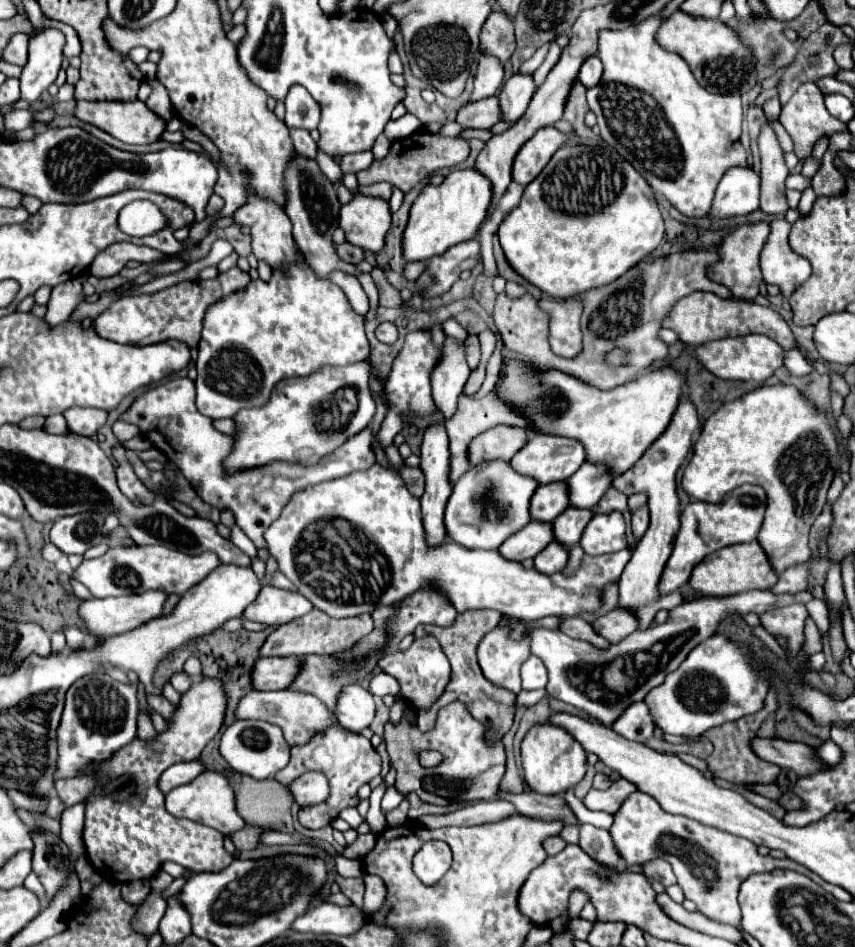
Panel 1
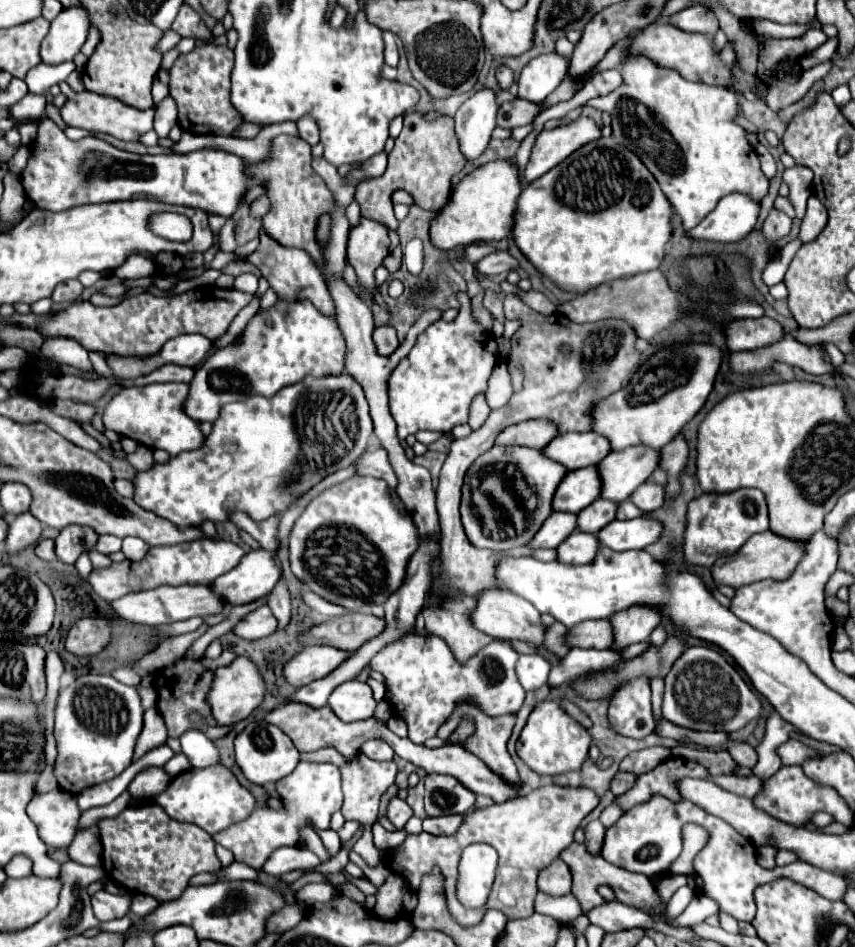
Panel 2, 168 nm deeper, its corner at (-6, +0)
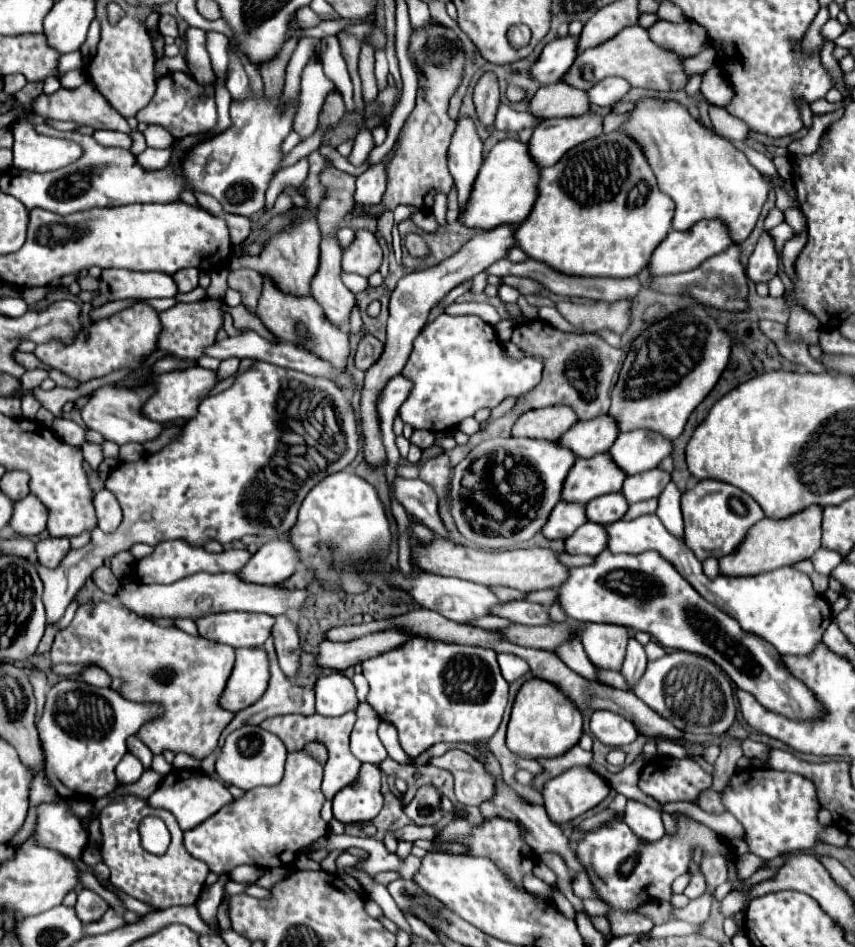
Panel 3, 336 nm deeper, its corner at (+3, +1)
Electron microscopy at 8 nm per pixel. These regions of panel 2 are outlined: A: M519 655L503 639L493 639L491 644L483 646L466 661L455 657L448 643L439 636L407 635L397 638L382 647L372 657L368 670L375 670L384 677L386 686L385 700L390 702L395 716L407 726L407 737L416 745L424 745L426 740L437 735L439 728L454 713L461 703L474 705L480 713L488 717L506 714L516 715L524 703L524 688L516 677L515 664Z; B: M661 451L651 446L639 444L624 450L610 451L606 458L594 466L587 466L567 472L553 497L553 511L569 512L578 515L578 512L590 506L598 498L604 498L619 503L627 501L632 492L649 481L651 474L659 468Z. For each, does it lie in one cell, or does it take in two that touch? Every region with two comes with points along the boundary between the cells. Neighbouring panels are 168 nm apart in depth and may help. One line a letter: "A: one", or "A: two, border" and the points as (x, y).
A: one
B: two, border (597, 465), (596, 469), (601, 481), (601, 496)

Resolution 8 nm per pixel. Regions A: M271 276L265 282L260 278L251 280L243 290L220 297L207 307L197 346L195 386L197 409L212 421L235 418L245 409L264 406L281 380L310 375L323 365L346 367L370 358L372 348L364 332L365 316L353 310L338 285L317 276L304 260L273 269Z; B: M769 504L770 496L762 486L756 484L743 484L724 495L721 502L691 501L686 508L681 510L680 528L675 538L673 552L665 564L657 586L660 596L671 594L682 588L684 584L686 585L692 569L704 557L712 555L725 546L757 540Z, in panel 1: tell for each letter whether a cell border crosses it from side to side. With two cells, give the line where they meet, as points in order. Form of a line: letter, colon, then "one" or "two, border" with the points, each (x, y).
A: one
B: one

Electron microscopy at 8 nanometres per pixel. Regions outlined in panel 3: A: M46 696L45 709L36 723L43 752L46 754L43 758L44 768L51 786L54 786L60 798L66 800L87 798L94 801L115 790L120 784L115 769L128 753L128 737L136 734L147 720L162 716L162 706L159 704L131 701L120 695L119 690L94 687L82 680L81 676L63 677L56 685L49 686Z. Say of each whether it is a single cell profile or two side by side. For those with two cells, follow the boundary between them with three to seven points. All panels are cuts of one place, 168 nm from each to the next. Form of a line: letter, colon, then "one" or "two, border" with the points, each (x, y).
A: one

